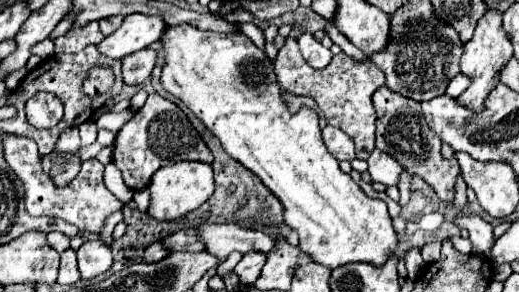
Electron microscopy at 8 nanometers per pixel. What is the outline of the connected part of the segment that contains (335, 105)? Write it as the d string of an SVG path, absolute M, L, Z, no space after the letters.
M286 37L284 47L276 55L274 67L282 89L288 89L294 95L312 97L318 103L318 107L324 111L328 125L334 125L344 133L348 133L356 143L356 155L360 159L368 159L368 155L374 149L374 129L376 129L376 111L372 105L372 95L378 87L384 85L384 75L376 65L358 63L340 51L338 55L332 57L328 67L324 67L322 71L314 71L302 59L296 39Z

